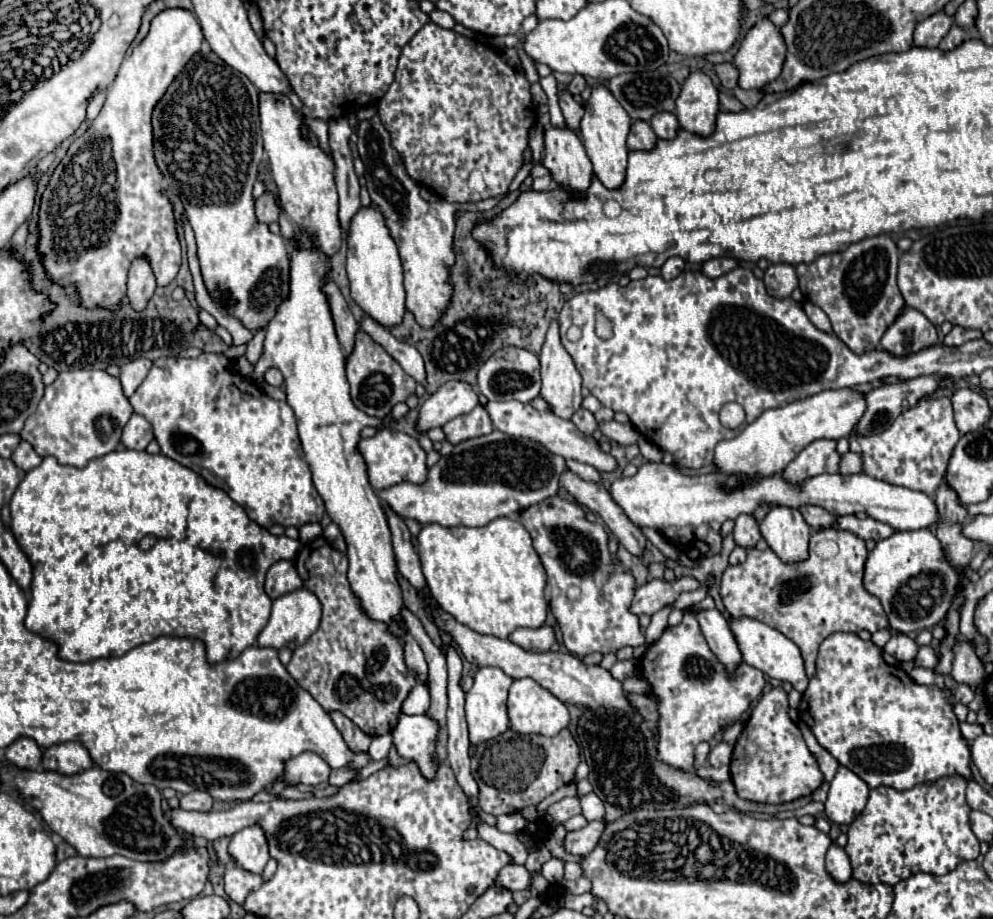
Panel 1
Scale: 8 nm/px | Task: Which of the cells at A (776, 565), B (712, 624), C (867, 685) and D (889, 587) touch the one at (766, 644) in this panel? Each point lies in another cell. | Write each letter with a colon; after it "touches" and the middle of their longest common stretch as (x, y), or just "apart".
A: touches (782, 634)
B: touches (734, 639)
C: touches (807, 685)
D: apart

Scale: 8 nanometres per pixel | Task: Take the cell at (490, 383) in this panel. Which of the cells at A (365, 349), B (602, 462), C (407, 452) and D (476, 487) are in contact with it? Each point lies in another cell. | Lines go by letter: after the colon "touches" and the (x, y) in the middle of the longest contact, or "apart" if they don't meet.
A: apart
B: touches (510, 400)
C: apart
D: apart

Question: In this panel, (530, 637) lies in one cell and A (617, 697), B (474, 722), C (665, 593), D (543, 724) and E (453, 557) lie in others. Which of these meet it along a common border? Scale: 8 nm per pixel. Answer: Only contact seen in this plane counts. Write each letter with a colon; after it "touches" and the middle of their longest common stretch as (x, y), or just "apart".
A: touches (524, 648)
B: apart
C: apart
D: apart
E: touches (524, 627)

